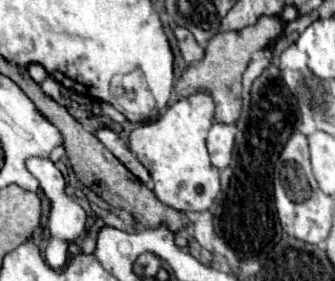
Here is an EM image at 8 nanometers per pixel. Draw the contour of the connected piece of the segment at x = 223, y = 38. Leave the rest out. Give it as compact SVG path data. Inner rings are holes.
M262 17L254 25L244 27L240 31L220 31L218 35L214 35L214 39L210 39L206 47L206 57L200 63L190 65L182 73L180 81L176 83L176 93L182 97L188 97L188 95L204 91L216 103L218 123L236 123L240 115L240 105L242 105L240 79L244 69L248 67L252 53L268 47L270 41L274 41L282 31L284 31L284 23L278 17Z

